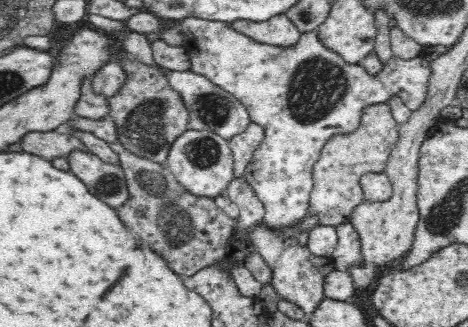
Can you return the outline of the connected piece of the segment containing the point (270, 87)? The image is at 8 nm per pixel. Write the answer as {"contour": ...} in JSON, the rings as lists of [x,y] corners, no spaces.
{"contour":[[[187,17],[179,21],[179,27],[186,37],[183,47],[190,54],[189,70],[203,74],[215,85],[235,96],[247,108],[251,123],[263,127],[265,136],[246,165],[244,178],[264,205],[266,213],[263,222],[269,224],[271,229],[290,226],[309,213],[310,193],[314,184],[312,171],[322,147],[331,135],[353,133],[360,125],[363,109],[368,105],[387,104],[395,97],[411,111],[419,109],[425,103],[433,73],[432,63],[421,56],[402,59],[393,55],[384,63],[383,68],[371,74],[360,63],[352,65],[337,51],[330,49],[319,38],[317,30],[301,33],[293,45],[281,47],[255,41],[223,21]]]}

